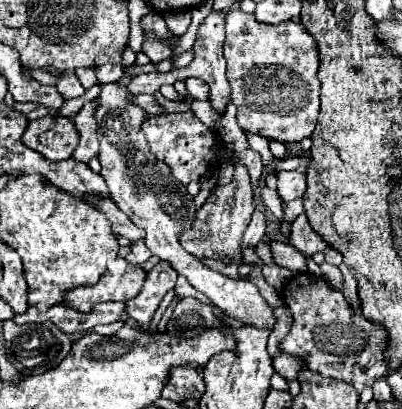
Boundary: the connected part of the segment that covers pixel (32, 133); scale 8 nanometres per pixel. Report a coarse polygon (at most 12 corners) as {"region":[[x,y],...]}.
{"region":[[68,117],[30,121],[22,143],[70,159],[80,135]]}

